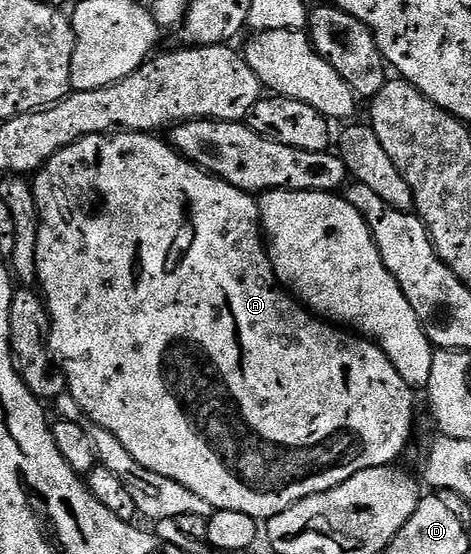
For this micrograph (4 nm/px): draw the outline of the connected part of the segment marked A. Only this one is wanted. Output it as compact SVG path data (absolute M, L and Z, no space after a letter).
M110 133L107 135L87 135L77 143L67 145L63 150L57 151L51 158L41 166L40 171L32 176L31 182L35 201L39 209L41 218L41 232L37 242L37 283L40 294L45 300L45 305L49 309L49 353L65 376L65 386L68 394L75 397L81 406L81 414L94 427L102 427L115 437L119 437L123 449L143 465L143 469L151 469L151 473L159 473L171 481L179 481L183 489L191 489L195 497L203 497L207 505L211 505L214 511L234 510L235 513L247 513L247 517L258 521L268 521L274 519L279 513L291 509L299 501L303 501L312 495L318 495L324 491L329 491L333 487L338 487L343 481L355 477L363 469L372 467L387 467L398 462L397 458L405 451L405 446L409 443L409 434L413 431L413 395L414 388L399 377L395 365L381 352L381 348L376 343L345 329L338 329L332 322L318 317L314 312L306 309L286 288L282 287L277 279L277 274L273 272L273 263L269 259L266 240L263 238L261 230L261 204L248 191L235 189L227 181L210 175L208 171L190 163L187 159L182 159L179 152L173 150L172 146L164 138L153 133Z

